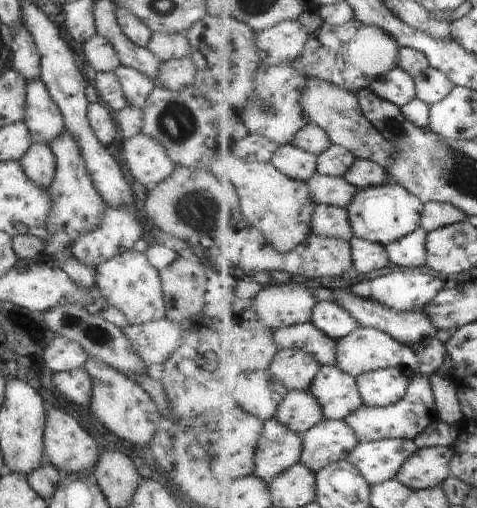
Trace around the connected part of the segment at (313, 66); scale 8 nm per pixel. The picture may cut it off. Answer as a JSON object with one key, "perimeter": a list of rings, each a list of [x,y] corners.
{"perimeter":[[[356,18],[343,25],[323,23],[310,35],[299,61],[302,62],[308,78],[320,79],[330,84],[360,92],[362,89],[370,89],[375,80],[380,79],[381,76],[386,76],[390,71],[401,66],[401,47],[401,44],[383,28],[364,24]]]}

